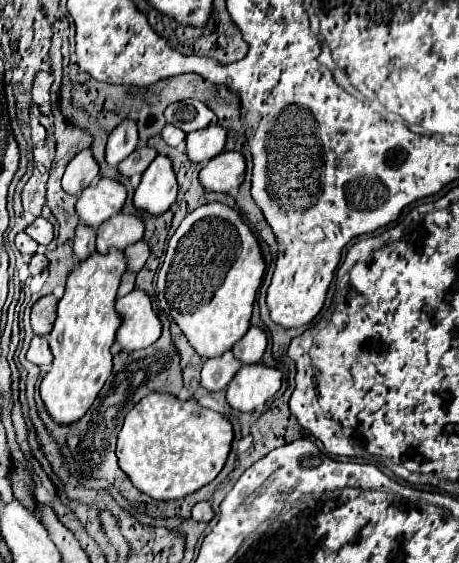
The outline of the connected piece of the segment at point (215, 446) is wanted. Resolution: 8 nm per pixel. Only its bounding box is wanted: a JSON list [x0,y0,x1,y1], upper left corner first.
[117,394,233,500]

